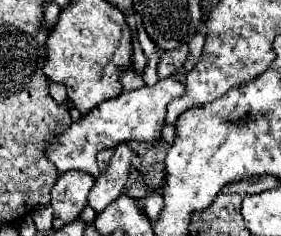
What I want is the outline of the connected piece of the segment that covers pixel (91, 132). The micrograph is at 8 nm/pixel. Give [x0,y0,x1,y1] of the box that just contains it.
[47,78,185,176]

